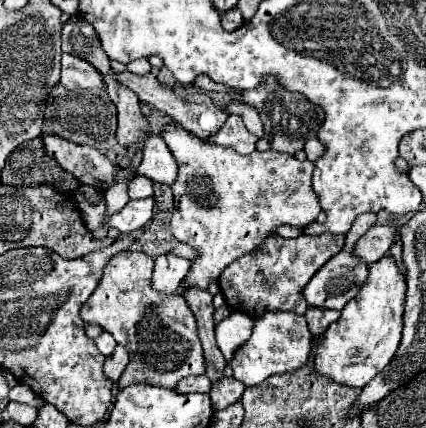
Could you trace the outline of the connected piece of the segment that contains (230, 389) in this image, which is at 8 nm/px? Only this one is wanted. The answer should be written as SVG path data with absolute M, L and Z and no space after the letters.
M224 377L222 383L220 381L214 383L212 391L210 391L214 409L224 409L224 407L240 401L244 389L246 389L246 385L240 383L238 379L234 379L234 377Z

